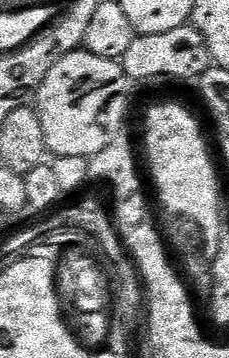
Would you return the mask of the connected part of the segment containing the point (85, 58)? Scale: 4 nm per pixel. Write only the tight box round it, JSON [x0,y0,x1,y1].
[35,49,131,159]

